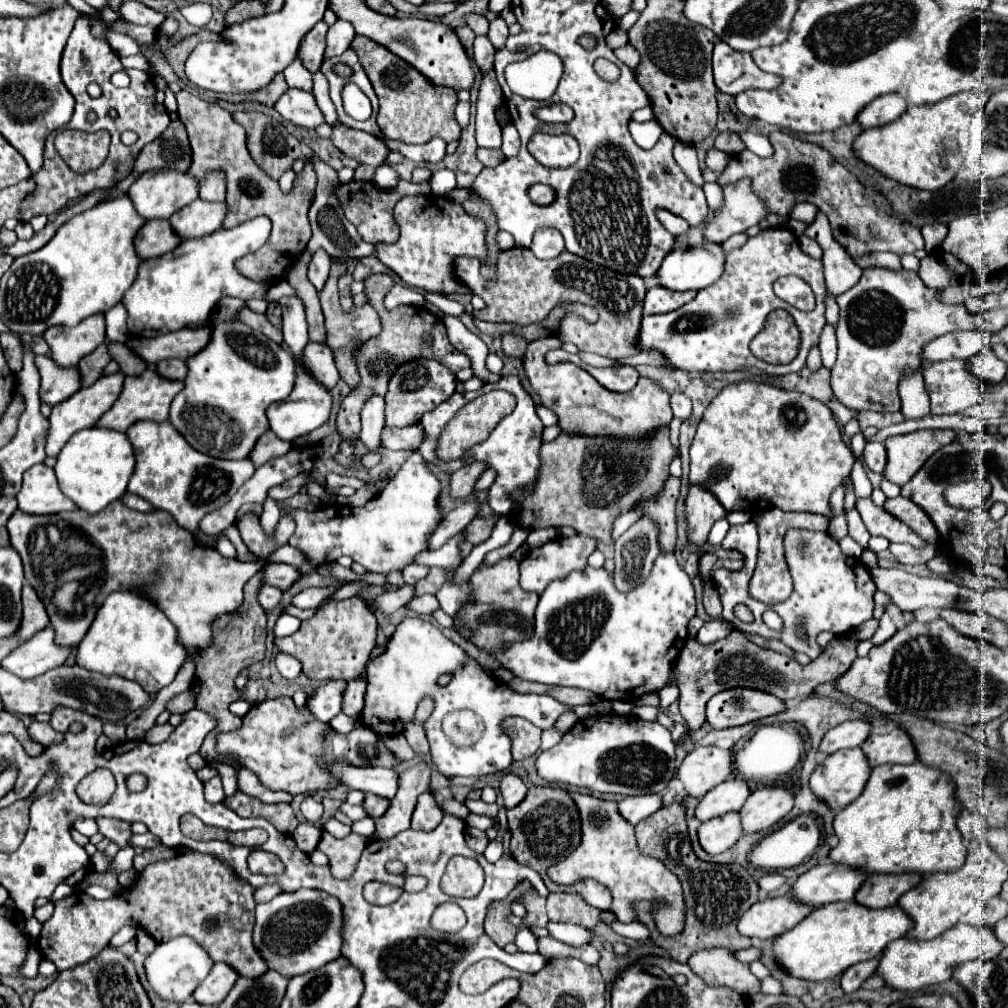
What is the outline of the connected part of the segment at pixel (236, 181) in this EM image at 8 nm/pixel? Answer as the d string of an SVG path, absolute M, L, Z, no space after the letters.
M187 90L175 92L175 98L179 104L179 120L187 128L191 150L193 150L193 164L189 172L195 174L199 180L209 170L223 170L227 174L227 208L229 210L227 210L223 228L239 226L255 216L267 216L273 222L273 230L265 246L259 248L255 254L249 254L245 260L241 260L237 264L237 270L243 276L253 278L253 280L265 280L265 282L279 280L283 272L287 270L287 266L303 254L311 238L307 210L315 196L315 182L317 182L313 166L307 162L303 172L295 178L293 188L289 192L283 192L279 184L273 178L269 178L251 158L247 150L247 134L243 126L239 126L233 120L229 110L221 108L219 104L205 102Z

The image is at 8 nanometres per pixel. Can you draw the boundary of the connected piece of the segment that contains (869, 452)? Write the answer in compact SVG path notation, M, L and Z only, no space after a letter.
M869 440L869 442L865 444L863 458L865 458L869 470L873 470L873 472L883 472L883 470L885 470L885 464L887 464L887 452L885 452L885 446L883 446L881 442Z

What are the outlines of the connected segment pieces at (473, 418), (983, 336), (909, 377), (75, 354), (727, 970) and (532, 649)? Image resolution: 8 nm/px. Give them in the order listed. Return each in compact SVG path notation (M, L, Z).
M493 390L493 392L487 392L487 394L471 400L467 406L463 406L457 412L457 416L447 424L443 436L439 438L439 444L437 444L439 458L459 458L463 454L463 450L471 448L473 444L483 442L491 434L491 430L497 426L497 422L515 408L515 402L517 402L515 396L509 392L503 392L503 390Z
M971 330L971 332L951 332L939 336L921 350L921 362L941 362L941 360L969 360L981 348L989 346L991 332Z
M921 370L903 374L903 382L899 382L899 396L903 416L921 418L929 414L929 396L925 392Z
M97 314L95 318L87 318L79 326L71 330L63 330L63 326L55 326L55 330L47 330L43 334L51 348L51 358L61 366L77 366L79 360L99 344L105 342L105 314Z
M701 950L689 958L689 966L711 986L733 986L745 996L755 996L761 988L761 980L751 974L749 964L735 958L733 950Z
M659 552L653 568L651 568L651 574L647 576L647 580L637 586L635 590L631 592L619 592L615 590L615 584L613 584L613 574L607 572L605 568L591 568L591 566L585 566L583 570L573 570L567 578L563 580L555 580L547 586L547 590L543 590L543 594L539 596L539 604L537 604L537 610L535 610L535 630L533 630L533 636L523 640L523 642L513 642L513 644L503 644L503 650L499 652L493 652L491 656L499 662L501 668L509 670L511 674L515 674L517 678L523 678L523 680L529 680L531 682L541 682L541 684L549 684L549 686L573 686L573 688L583 688L583 690L589 690L593 694L597 694L599 698L603 700L629 700L633 696L635 690L639 690L639 696L643 694L651 694L651 692L659 692L671 678L671 668L687 640L687 624L689 620L695 616L695 592L693 592L693 584L691 584L691 578L679 568L677 564L677 558L673 552Z

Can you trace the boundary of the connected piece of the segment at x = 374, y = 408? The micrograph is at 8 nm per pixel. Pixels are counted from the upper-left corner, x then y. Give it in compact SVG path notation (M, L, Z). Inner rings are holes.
M379 394L367 398L363 410L361 410L361 442L375 450L381 446L381 430L383 430L383 398Z

